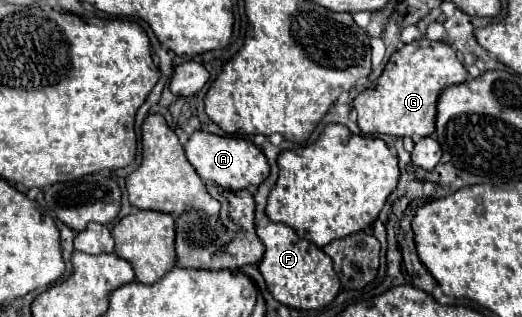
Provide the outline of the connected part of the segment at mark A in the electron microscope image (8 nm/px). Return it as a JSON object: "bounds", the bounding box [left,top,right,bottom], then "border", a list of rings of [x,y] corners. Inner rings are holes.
{"bounds":[184,132,270,190],"border":[[[194,132],[184,144],[188,162],[196,168],[202,180],[212,180],[226,190],[258,188],[268,176],[270,166],[264,152],[250,140],[240,136],[216,136],[210,132]]]}

